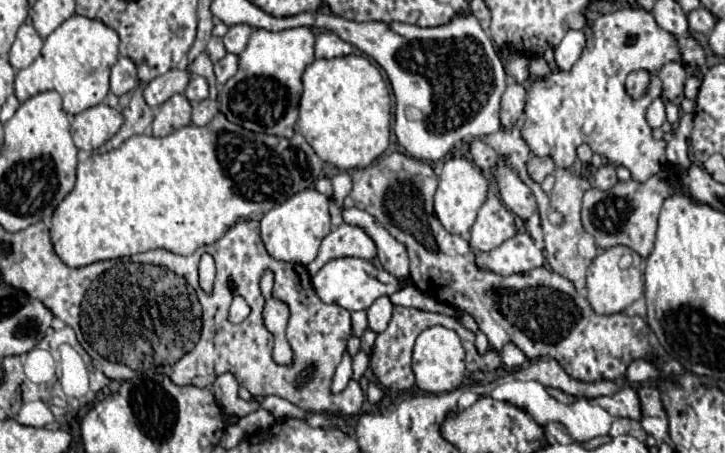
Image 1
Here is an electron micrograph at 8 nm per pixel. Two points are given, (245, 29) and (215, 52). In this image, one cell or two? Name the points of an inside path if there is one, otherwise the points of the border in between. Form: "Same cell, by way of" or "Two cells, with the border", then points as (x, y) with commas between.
Two cells, with the border (222, 37), (223, 44), (225, 45), (225, 48), (227, 49), (228, 53)

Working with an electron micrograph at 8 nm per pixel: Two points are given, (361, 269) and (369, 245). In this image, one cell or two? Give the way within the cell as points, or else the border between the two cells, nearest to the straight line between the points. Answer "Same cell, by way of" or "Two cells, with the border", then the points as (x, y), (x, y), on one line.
Two cells, with the border (312, 277), (315, 277), (315, 274), (327, 262), (329, 262), (329, 260), (335, 260), (335, 258), (355, 257), (362, 258), (363, 260), (372, 261)

